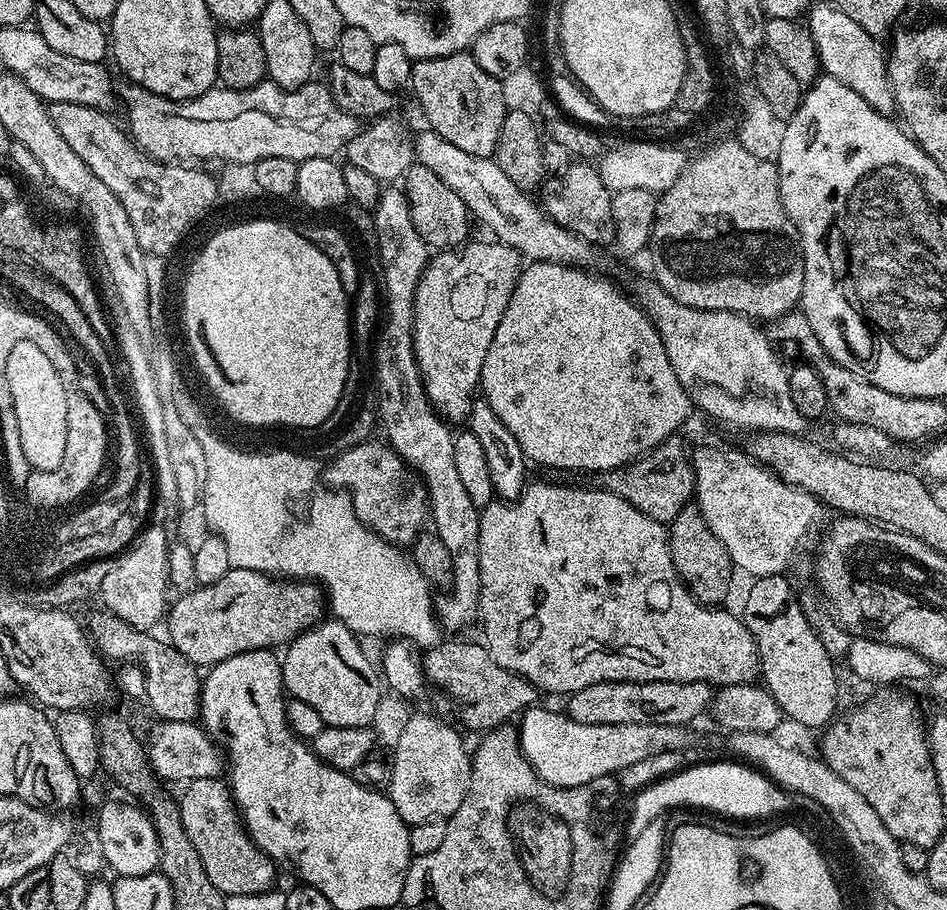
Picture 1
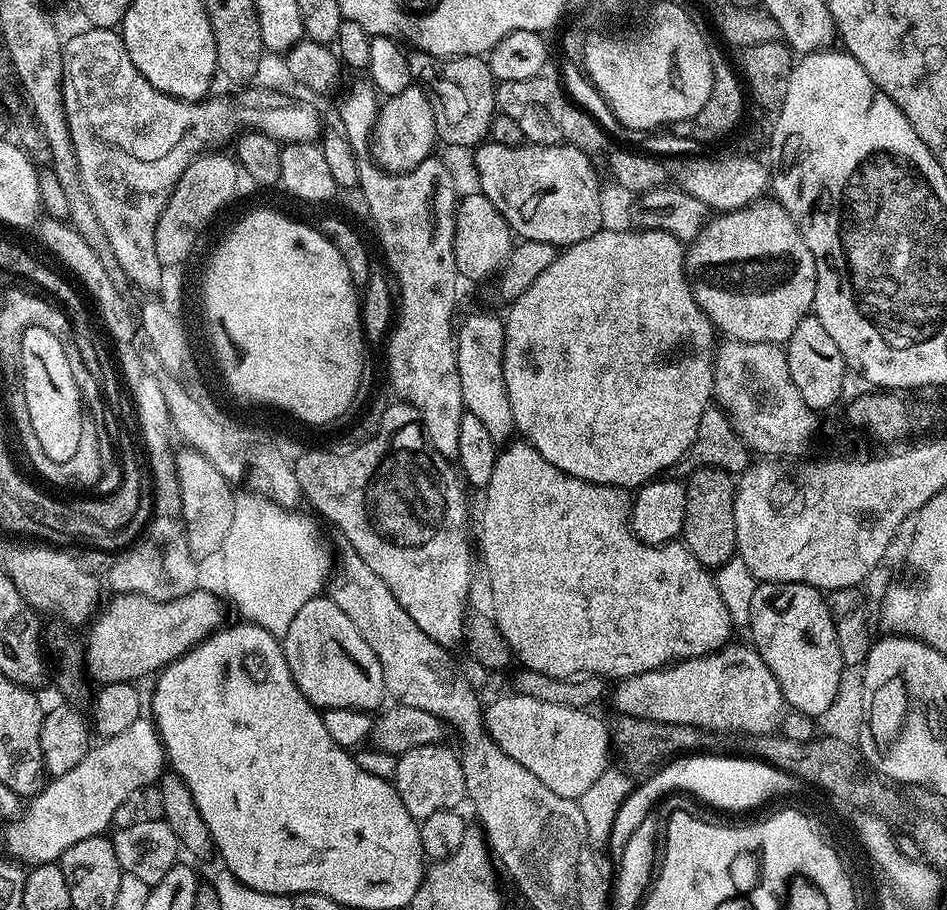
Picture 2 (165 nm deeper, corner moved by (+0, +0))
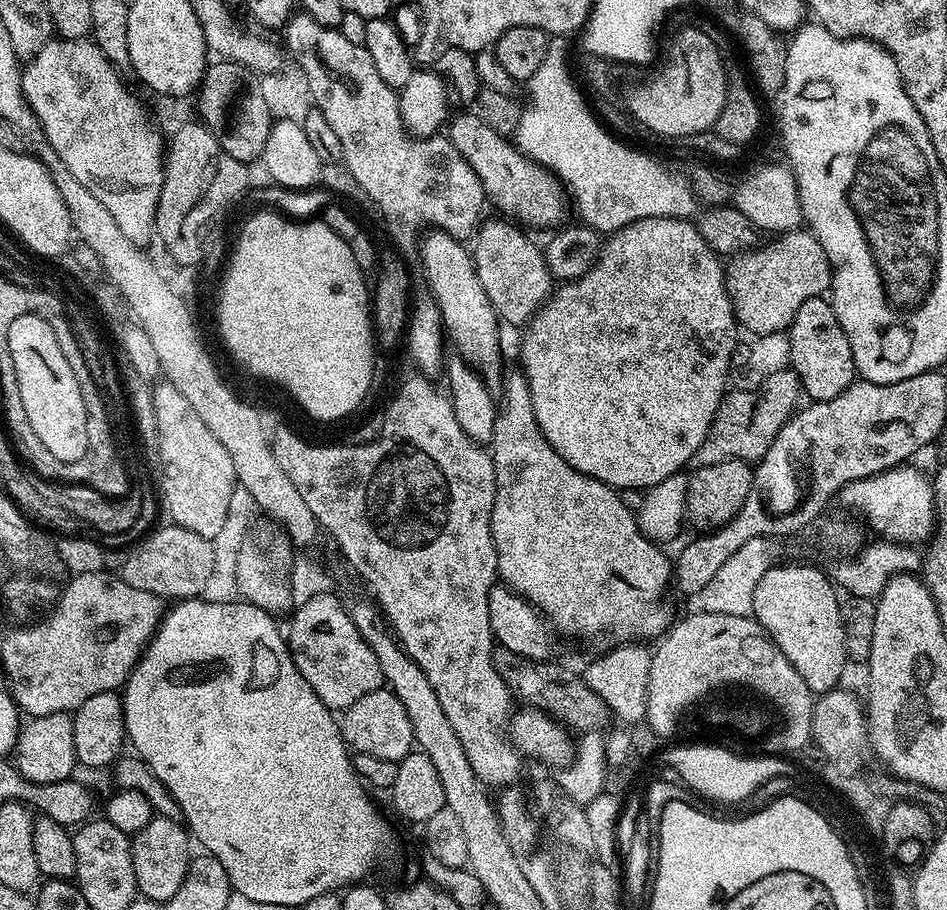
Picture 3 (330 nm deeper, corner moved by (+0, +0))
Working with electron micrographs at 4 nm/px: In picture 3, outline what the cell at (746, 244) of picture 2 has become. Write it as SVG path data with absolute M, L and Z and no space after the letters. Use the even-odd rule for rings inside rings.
M793 230L780 235L769 244L741 252L727 261L724 270L724 281L728 283L728 297L732 300L732 308L736 311L736 318L741 329L749 328L750 333L756 336L774 336L783 333L789 327L798 308L807 299L815 296L823 297L832 287L832 265L824 262L819 268L816 265L816 256L824 256L822 246L816 237L808 230Z

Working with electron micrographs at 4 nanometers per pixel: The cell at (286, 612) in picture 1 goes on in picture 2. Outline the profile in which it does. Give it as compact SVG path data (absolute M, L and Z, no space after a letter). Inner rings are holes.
M203 590L194 591L173 600L151 600L129 592L116 594L111 598L113 600L109 602L108 609L106 609L106 604L103 611L95 617L91 627L87 629L89 632L88 636L86 635L86 667L91 679L100 684L123 680L136 682L139 681L139 676L148 676L151 672L159 673L176 660L181 660L187 652L191 652L196 645L208 639L212 633L220 631L225 623L225 601L223 599L220 601L214 593L203 592Z

